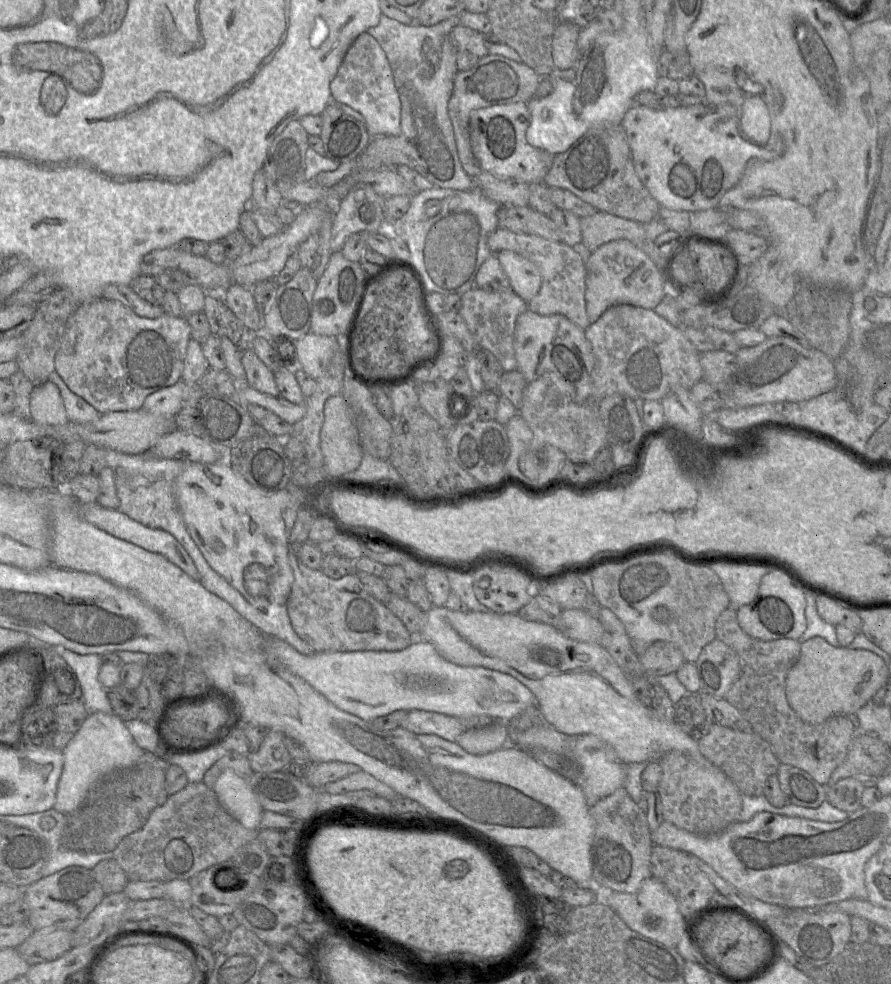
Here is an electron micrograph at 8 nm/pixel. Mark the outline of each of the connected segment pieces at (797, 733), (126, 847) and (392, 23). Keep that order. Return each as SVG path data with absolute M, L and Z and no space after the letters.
M724 610L715 622L716 639L732 648L739 657L740 675L724 699L767 741L781 764L804 770L815 781L826 785L832 772L846 760L850 745L858 733L852 716L835 715L812 725L804 722L791 708L786 697L786 677L799 658L798 640L763 641L747 635L739 626L736 611Z
M194 782L169 796L166 803L154 809L141 829L127 835L119 843L113 852L113 858L129 881L190 880L198 873L232 859L240 848L257 838L258 830L247 829L233 818L220 804L211 787L204 782Z
M382 13L379 24L366 32L377 40L391 68L396 65L413 65L417 68L419 75L430 78L438 68L444 39L457 24L457 17L451 17L433 26L423 26L415 21L404 25Z

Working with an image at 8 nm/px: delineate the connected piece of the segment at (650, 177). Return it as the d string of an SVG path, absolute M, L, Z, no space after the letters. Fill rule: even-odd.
M703 102L660 109L633 104L624 115L621 126L627 135L637 175L661 207L672 210L701 211L717 208L723 194L739 182L750 160L770 161L782 154L784 146L782 139L767 145L748 140L730 104L711 105Z

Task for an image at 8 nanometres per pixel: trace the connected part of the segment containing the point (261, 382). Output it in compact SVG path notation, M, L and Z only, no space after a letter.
M251 348L243 350L242 364L246 373L246 385L265 394L280 395L274 372L258 358Z

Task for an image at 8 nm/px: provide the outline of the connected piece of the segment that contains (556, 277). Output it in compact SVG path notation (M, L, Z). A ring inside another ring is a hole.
M498 227L488 238L488 246L493 253L502 250L516 252L532 261L539 269L542 283L539 292L527 303L527 309L542 316L560 314L571 322L587 329L588 321L585 304L586 265L577 250L563 241L551 241L533 234L512 232Z

